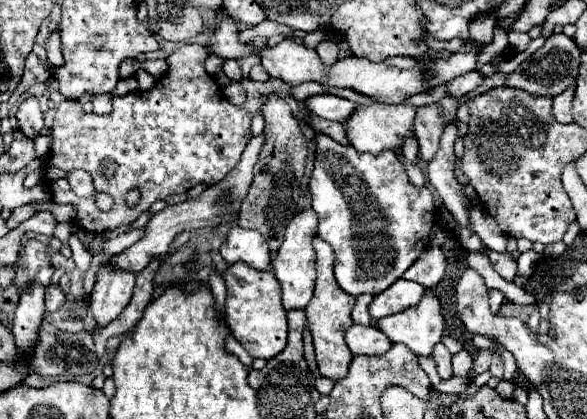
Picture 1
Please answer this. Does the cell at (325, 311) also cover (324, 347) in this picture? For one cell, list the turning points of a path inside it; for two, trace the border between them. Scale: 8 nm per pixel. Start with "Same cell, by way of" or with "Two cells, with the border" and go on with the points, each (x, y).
Same cell, by way of (317, 340)

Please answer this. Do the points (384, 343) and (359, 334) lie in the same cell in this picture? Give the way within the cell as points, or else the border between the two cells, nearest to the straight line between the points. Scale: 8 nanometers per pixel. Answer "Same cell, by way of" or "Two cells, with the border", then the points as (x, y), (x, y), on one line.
Same cell, by way of (377, 347)

